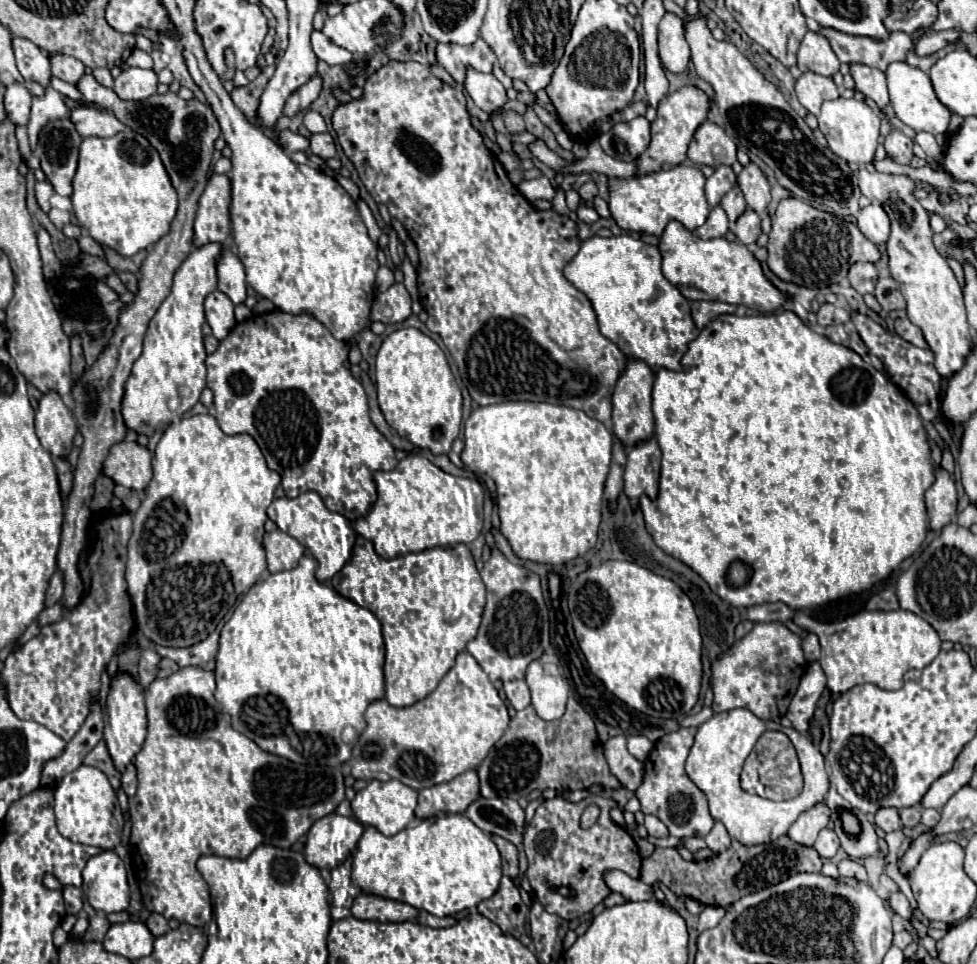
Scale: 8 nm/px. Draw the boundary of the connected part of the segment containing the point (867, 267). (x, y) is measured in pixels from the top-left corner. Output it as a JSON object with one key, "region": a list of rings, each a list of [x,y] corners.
{"region":[[[858,262],[848,272],[848,280],[850,280],[852,288],[860,294],[870,294],[874,290],[876,278],[878,278],[878,270],[870,262]]]}

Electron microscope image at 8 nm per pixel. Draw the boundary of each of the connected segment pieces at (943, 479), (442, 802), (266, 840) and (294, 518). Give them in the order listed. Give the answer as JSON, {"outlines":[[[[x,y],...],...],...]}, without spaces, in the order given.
{"outlines":[[[[934,468],[934,484],[926,490],[926,508],[930,516],[930,528],[942,530],[956,514],[956,488],[954,480],[944,468]]],[[[466,770],[450,782],[436,784],[418,792],[416,818],[428,818],[442,812],[464,812],[480,796],[480,782],[476,770]]],[[[186,666],[186,668],[178,668],[174,674],[170,674],[166,678],[156,678],[146,690],[146,710],[148,710],[148,734],[142,744],[142,750],[134,758],[134,766],[138,770],[138,792],[136,792],[136,796],[130,798],[130,820],[132,820],[130,854],[138,868],[138,884],[140,884],[140,892],[142,892],[142,902],[148,912],[158,912],[166,920],[176,918],[176,920],[192,924],[192,926],[204,926],[212,920],[212,898],[210,898],[204,878],[196,870],[196,860],[202,854],[216,854],[216,856],[226,856],[226,858],[246,858],[260,844],[290,848],[300,836],[304,836],[310,830],[310,826],[318,818],[332,814],[336,810],[336,806],[344,800],[344,778],[342,778],[340,768],[298,766],[286,758],[268,754],[268,752],[260,750],[250,738],[236,732],[230,726],[230,716],[226,712],[222,712],[220,704],[214,698],[214,674],[208,670],[202,670],[196,666]]],[[[304,492],[298,498],[276,498],[268,507],[267,515],[278,524],[282,532],[290,534],[306,550],[312,552],[312,556],[318,560],[318,570],[316,570],[318,582],[330,580],[348,562],[354,540],[356,540],[356,532],[352,530],[350,520],[344,518],[342,514],[330,512],[316,492]]]]}

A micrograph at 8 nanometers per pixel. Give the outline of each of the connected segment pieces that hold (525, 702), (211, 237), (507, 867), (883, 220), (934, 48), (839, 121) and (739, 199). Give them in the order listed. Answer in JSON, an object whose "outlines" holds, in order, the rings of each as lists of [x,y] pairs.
{"outlines":[[[[524,680],[506,682],[504,684],[504,692],[506,692],[506,698],[510,700],[510,704],[516,710],[524,710],[526,706],[530,706],[530,690],[528,690],[528,686],[526,686]]],[[[212,174],[200,198],[200,208],[194,222],[194,246],[210,242],[224,244],[230,236],[230,180],[228,176]]],[[[492,836],[492,840],[496,842],[500,856],[502,856],[502,870],[506,876],[516,878],[518,876],[518,850],[512,842],[500,838],[500,836]]],[[[872,202],[860,210],[858,228],[874,244],[884,244],[890,236],[890,218],[878,202]]],[[[942,30],[942,32],[934,32],[934,34],[926,34],[922,38],[918,38],[914,42],[914,52],[918,56],[928,56],[934,54],[942,48],[946,48],[948,44],[958,40],[958,32],[956,30]]],[[[836,98],[836,100],[828,100],[822,104],[822,112],[818,114],[818,128],[820,132],[826,136],[830,150],[848,160],[848,162],[856,162],[860,166],[868,164],[874,158],[876,146],[878,146],[878,128],[880,128],[880,118],[876,116],[876,112],[862,100],[856,98]]],[[[734,184],[734,188],[722,198],[720,206],[722,206],[724,212],[728,214],[730,222],[734,222],[734,220],[746,210],[746,202],[744,202],[744,196],[742,196],[742,190],[738,188],[738,184]]]]}

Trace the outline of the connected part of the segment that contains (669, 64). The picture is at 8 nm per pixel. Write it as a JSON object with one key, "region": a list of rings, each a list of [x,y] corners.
{"region":[[[666,12],[658,26],[658,54],[666,70],[680,74],[690,62],[690,48],[684,38],[682,18]]]}

